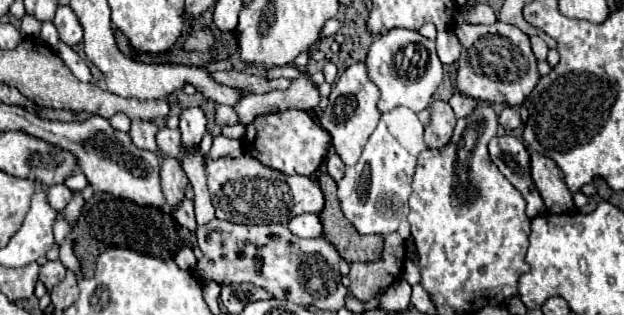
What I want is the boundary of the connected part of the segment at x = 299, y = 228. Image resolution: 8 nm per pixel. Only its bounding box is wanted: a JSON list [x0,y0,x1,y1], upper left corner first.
[288,214,322,238]

